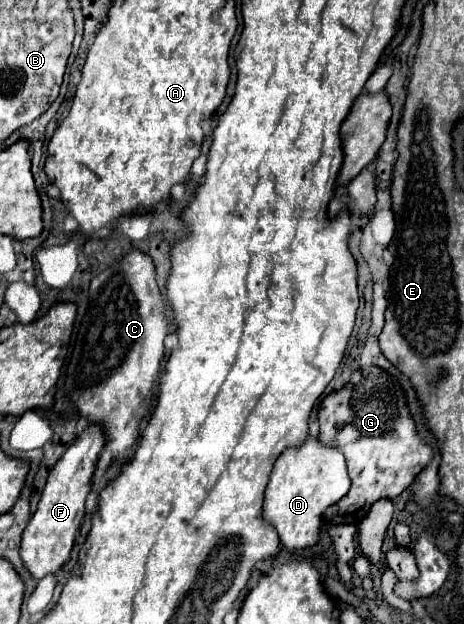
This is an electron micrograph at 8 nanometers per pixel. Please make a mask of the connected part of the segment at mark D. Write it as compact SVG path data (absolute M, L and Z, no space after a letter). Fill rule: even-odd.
M307 436L297 448L287 448L271 472L269 486L265 490L263 516L273 524L281 542L289 550L313 546L319 540L319 528L323 524L321 514L341 500L349 492L349 476L345 456L333 444L325 444L319 438Z

